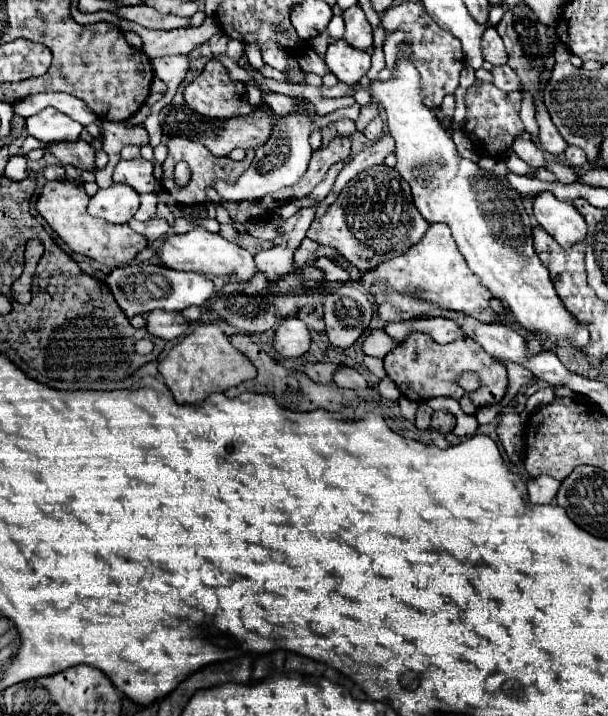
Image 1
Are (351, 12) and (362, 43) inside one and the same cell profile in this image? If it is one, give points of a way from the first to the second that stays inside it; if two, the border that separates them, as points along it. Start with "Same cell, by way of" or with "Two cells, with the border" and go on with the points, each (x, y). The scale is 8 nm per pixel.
Same cell, by way of (358, 20)

